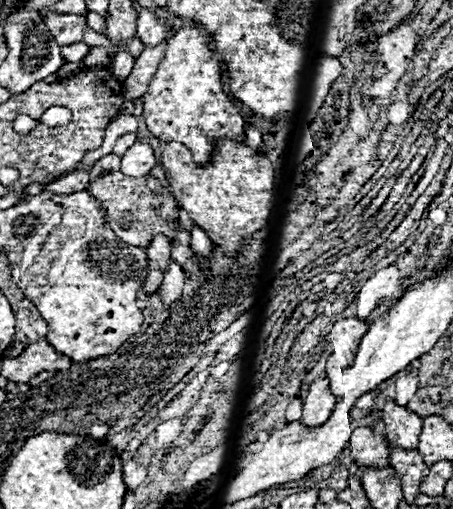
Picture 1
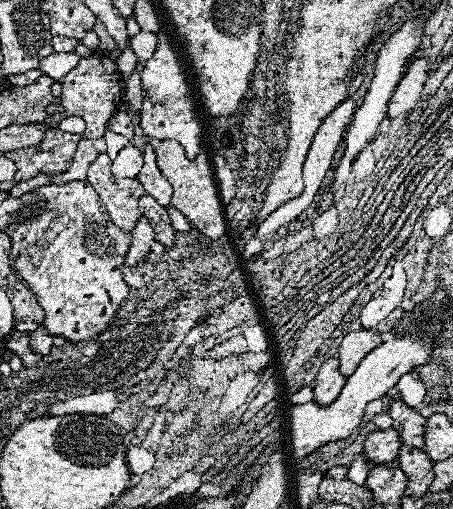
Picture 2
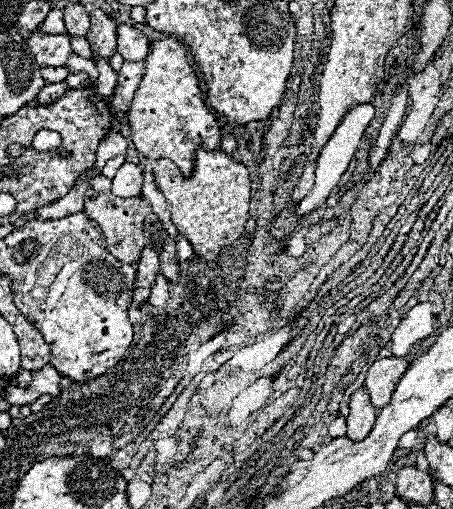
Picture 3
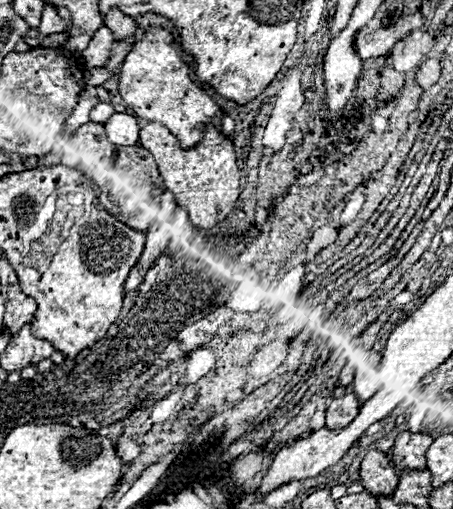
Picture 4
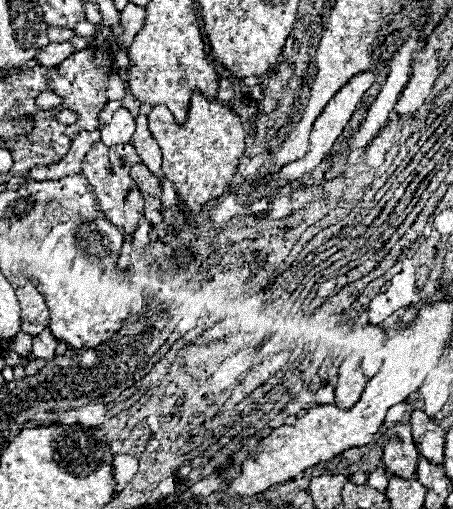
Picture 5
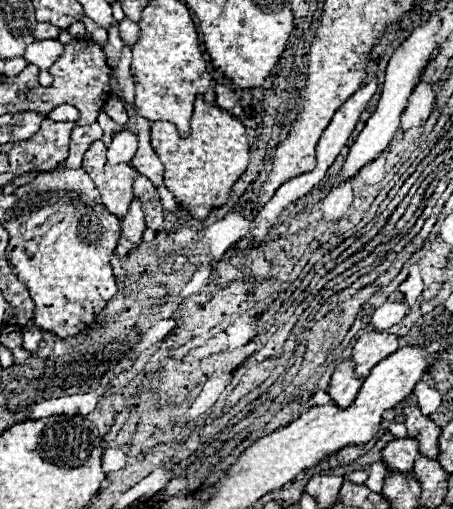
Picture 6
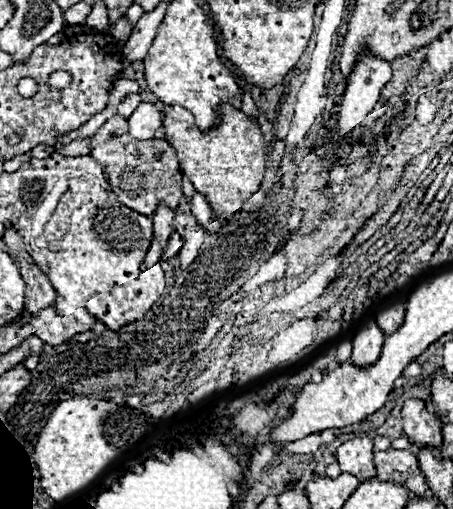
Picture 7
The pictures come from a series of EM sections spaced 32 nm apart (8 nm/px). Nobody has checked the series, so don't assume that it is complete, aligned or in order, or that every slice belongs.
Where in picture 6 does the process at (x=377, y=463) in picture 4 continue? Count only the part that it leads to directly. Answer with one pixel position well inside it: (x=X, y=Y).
(x=399, y=456)

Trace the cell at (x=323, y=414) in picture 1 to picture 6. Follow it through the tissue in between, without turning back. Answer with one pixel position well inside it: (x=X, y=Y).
(x=344, y=387)

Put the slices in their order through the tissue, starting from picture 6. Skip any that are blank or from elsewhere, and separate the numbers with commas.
6, 2, 5, 3, 1, 7, 4

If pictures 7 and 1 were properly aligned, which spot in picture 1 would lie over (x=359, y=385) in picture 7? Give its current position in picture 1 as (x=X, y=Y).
(x=305, y=445)

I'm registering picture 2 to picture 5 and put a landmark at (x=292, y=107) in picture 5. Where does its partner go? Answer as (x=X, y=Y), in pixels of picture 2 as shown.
(x=277, y=145)

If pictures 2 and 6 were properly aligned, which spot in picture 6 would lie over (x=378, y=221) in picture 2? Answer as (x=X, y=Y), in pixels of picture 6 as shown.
(x=392, y=225)

